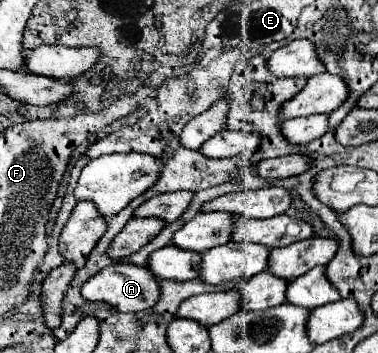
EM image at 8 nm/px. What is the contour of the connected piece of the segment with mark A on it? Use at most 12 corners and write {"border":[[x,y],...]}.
{"border":[[118,261],[82,285],[88,301],[122,313],[160,299],[148,267]]}

